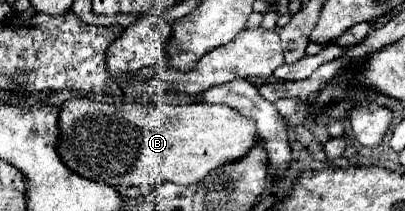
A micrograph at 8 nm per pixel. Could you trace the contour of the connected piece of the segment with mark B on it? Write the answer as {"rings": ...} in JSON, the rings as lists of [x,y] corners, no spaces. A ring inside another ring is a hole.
{"rings":[[[73,97],[61,105],[59,113],[59,155],[63,163],[91,181],[103,181],[107,185],[135,185],[135,187],[155,187],[163,181],[177,185],[201,183],[211,171],[239,161],[249,149],[259,141],[255,123],[237,109],[227,105],[207,105],[207,103],[187,103],[187,105],[167,105],[167,103],[99,103],[89,97]]]}

